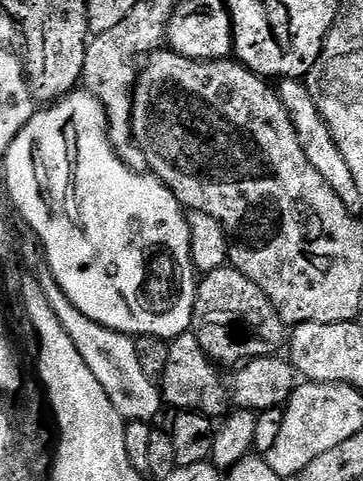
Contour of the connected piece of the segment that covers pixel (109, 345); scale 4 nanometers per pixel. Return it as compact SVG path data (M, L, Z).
M43 262L35 276L35 281L40 284L41 291L45 293L45 298L51 304L59 324L63 324L63 332L67 332L67 336L71 336L71 340L83 356L87 368L91 368L91 372L99 384L109 394L111 404L115 406L118 413L130 422L152 423L152 418L160 412L161 406L163 407L163 395L158 383L149 379L143 370L134 339L130 335L117 334L114 330L103 328L99 324L95 324L95 320L79 313L71 304L71 300L67 300L67 296L59 288L52 267L48 263Z

